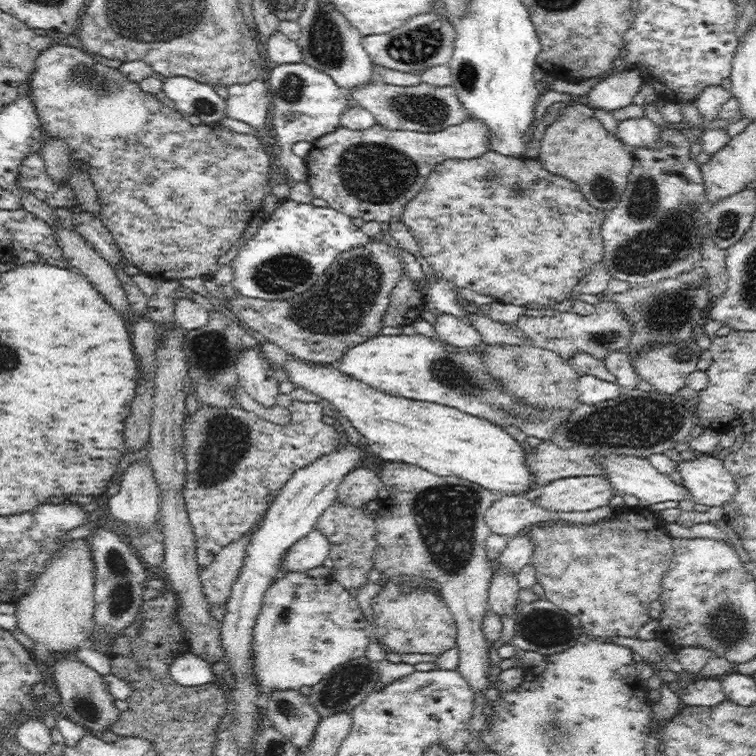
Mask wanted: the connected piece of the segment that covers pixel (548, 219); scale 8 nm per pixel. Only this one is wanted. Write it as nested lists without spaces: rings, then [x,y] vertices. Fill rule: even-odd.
[[[488,150],[476,158],[444,160],[429,174],[422,190],[405,204],[400,219],[404,226],[408,226],[408,231],[416,239],[421,254],[428,264],[433,266],[433,269],[441,275],[441,278],[451,282],[457,288],[470,288],[470,290],[486,294],[486,296],[492,296],[499,303],[551,307],[568,299],[569,292],[573,291],[573,288],[585,278],[590,269],[603,259],[603,239],[600,227],[606,214],[605,210],[594,208],[589,202],[586,202],[578,183],[563,176],[562,178],[552,176],[550,170],[544,168],[543,162],[540,162],[539,158],[531,159],[524,155],[514,158]],[[514,186],[522,186],[522,192],[516,194]]]

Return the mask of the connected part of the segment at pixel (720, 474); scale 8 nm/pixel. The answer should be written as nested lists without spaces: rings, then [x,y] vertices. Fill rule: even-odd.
[[[715,454],[700,455],[696,460],[676,462],[678,479],[690,492],[691,500],[708,507],[723,507],[738,493],[738,485]]]

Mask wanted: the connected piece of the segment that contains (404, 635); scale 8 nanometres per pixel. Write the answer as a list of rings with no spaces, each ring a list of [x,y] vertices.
[[[383,584],[382,590],[371,599],[375,641],[387,651],[398,654],[440,654],[457,646],[457,626],[442,596],[416,586],[399,588]]]

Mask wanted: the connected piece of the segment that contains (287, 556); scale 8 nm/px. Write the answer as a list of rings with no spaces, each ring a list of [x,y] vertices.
[[[314,528],[284,553],[280,570],[287,570],[288,573],[307,572],[323,565],[326,558],[329,558],[327,536]]]

